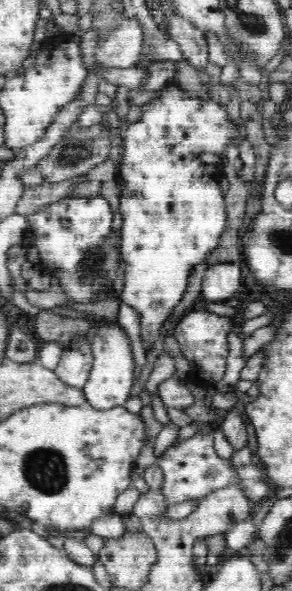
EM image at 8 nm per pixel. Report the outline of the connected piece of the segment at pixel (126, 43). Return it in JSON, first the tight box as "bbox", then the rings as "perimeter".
{"bbox":[96,19,144,68],"perimeter":[[[123,19],[121,25],[96,44],[96,67],[128,68],[138,65],[144,35],[138,19]]]}

